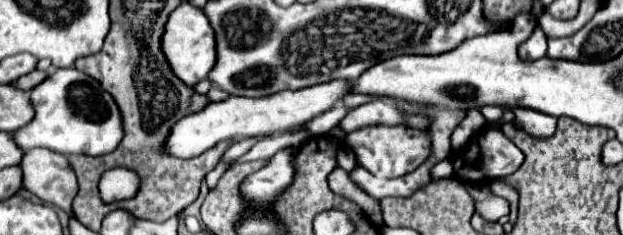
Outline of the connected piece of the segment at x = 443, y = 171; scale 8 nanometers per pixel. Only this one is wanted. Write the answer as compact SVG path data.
M444 159L444 161L436 163L436 165L430 169L430 179L444 179L444 177L452 177L450 159Z

